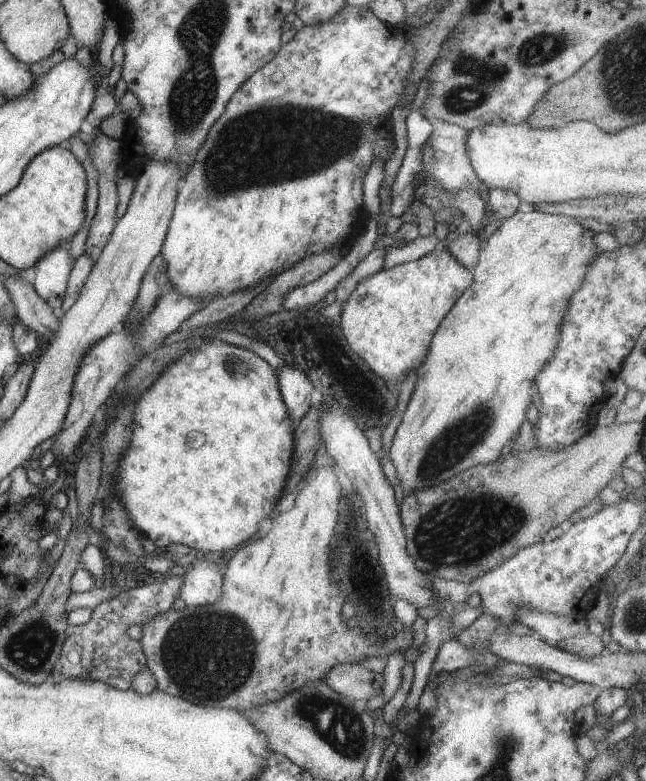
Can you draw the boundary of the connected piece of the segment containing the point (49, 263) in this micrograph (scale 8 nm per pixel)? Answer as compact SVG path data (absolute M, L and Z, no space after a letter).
M70 241L45 253L33 266L34 282L32 286L55 312L59 312L67 289L69 274L73 263L68 256Z

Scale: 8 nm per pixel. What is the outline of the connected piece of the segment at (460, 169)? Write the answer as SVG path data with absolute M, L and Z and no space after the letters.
M450 123L432 131L428 140L423 144L421 159L425 176L430 174L438 181L438 187L448 192L474 189L478 194L482 192L483 182L472 168L467 149L468 130Z

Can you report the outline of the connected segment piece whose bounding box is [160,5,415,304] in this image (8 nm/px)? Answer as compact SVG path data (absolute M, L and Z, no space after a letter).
M346 5L327 23L321 23L318 27L304 25L296 31L294 38L283 44L280 52L268 64L261 66L260 70L247 78L234 92L226 103L224 112L209 128L205 141L196 151L195 161L178 185L175 209L160 254L167 264L167 277L173 289L180 295L200 298L207 304L214 296L225 297L260 284L264 278L275 279L282 271L291 269L306 257L350 242L354 232L370 218L364 208L362 180L376 158L385 163L396 148L393 143L391 112L403 102L405 88L411 83L409 76L414 58L414 43L406 38L406 30L382 22L370 7Z

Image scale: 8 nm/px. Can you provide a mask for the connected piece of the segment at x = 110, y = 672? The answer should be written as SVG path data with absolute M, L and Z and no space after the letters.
M176 574L170 578L161 578L150 582L150 584L131 585L117 596L99 603L93 610L90 620L83 625L69 625L65 632L65 641L61 648L61 654L56 661L55 668L64 676L65 679L92 679L93 681L102 681L114 687L125 691L131 688L133 678L147 668L146 657L140 644L140 641L131 638L127 633L128 627L138 624L142 626L157 614L169 611L176 598L180 598L180 587L183 576Z

